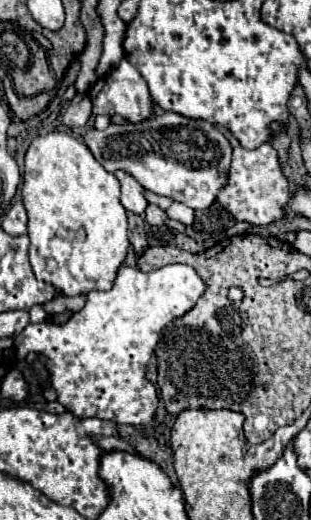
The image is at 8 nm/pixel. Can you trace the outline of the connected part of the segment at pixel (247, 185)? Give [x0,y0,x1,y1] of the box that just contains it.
[217,143,291,225]

